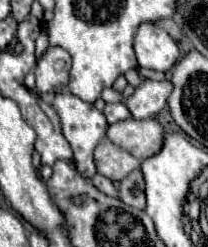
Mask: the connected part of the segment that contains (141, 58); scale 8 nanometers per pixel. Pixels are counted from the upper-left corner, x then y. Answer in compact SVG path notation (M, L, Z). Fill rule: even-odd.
M141 23L135 35L135 55L139 67L153 71L169 71L179 59L179 47L171 35L155 23Z

